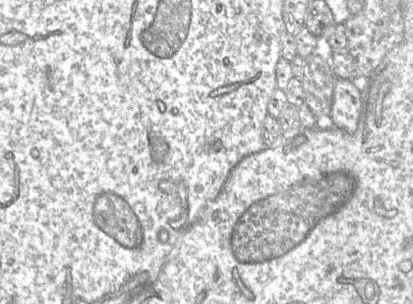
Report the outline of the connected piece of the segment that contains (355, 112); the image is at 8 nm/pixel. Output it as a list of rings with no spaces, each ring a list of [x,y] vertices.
[[[337,78],[331,107],[333,127],[346,132],[354,132],[358,127],[368,97],[358,88],[356,81]]]

